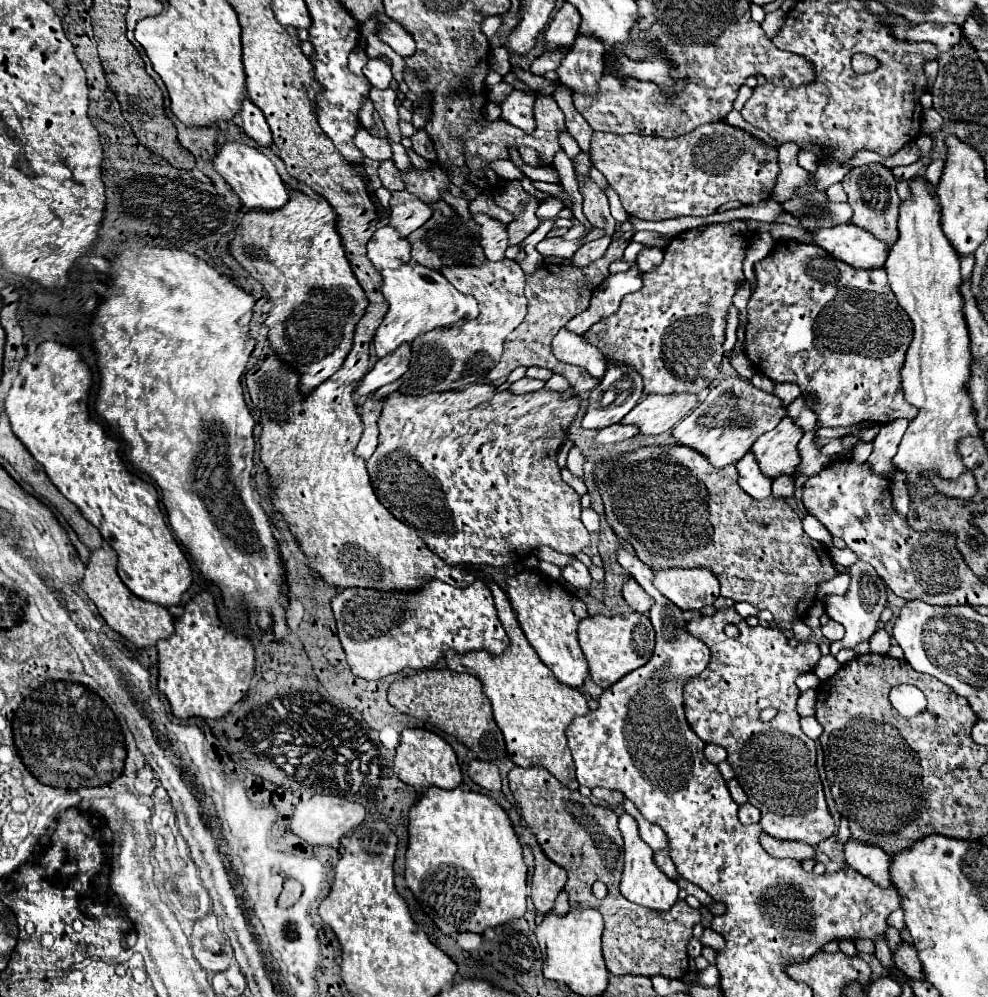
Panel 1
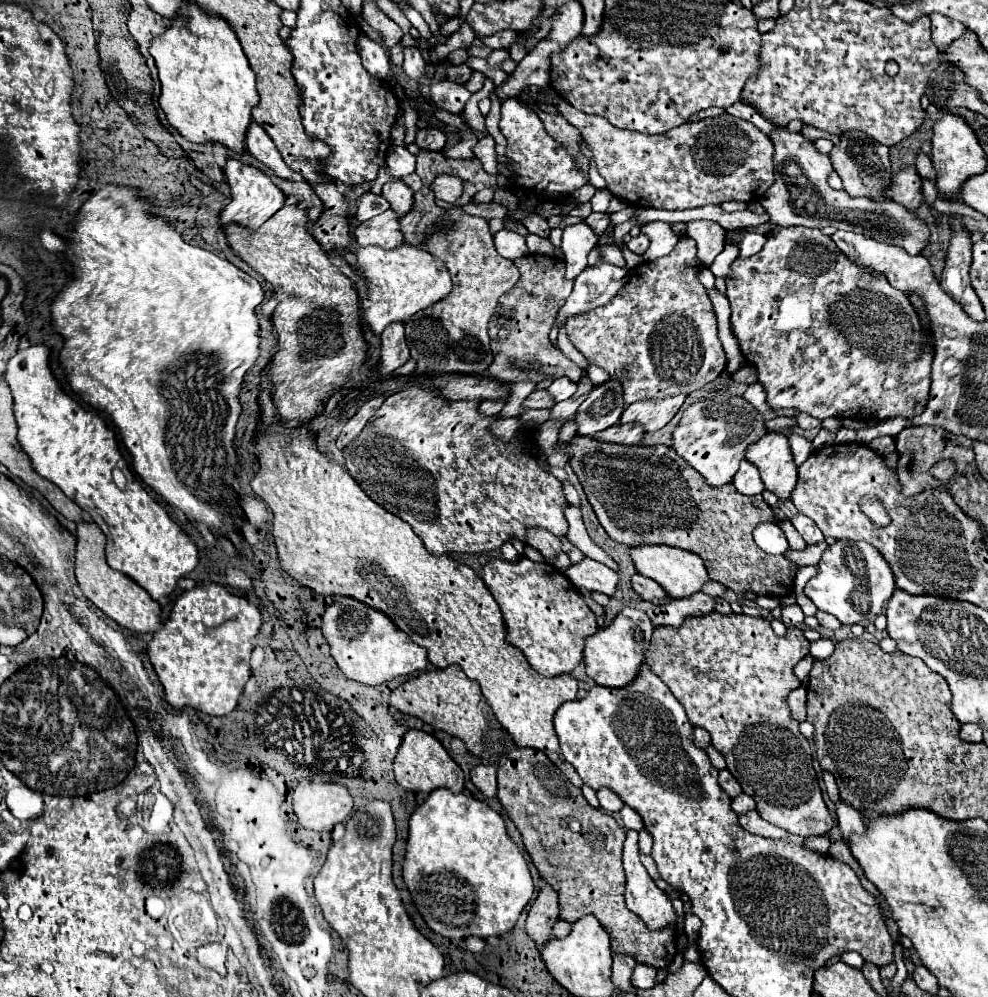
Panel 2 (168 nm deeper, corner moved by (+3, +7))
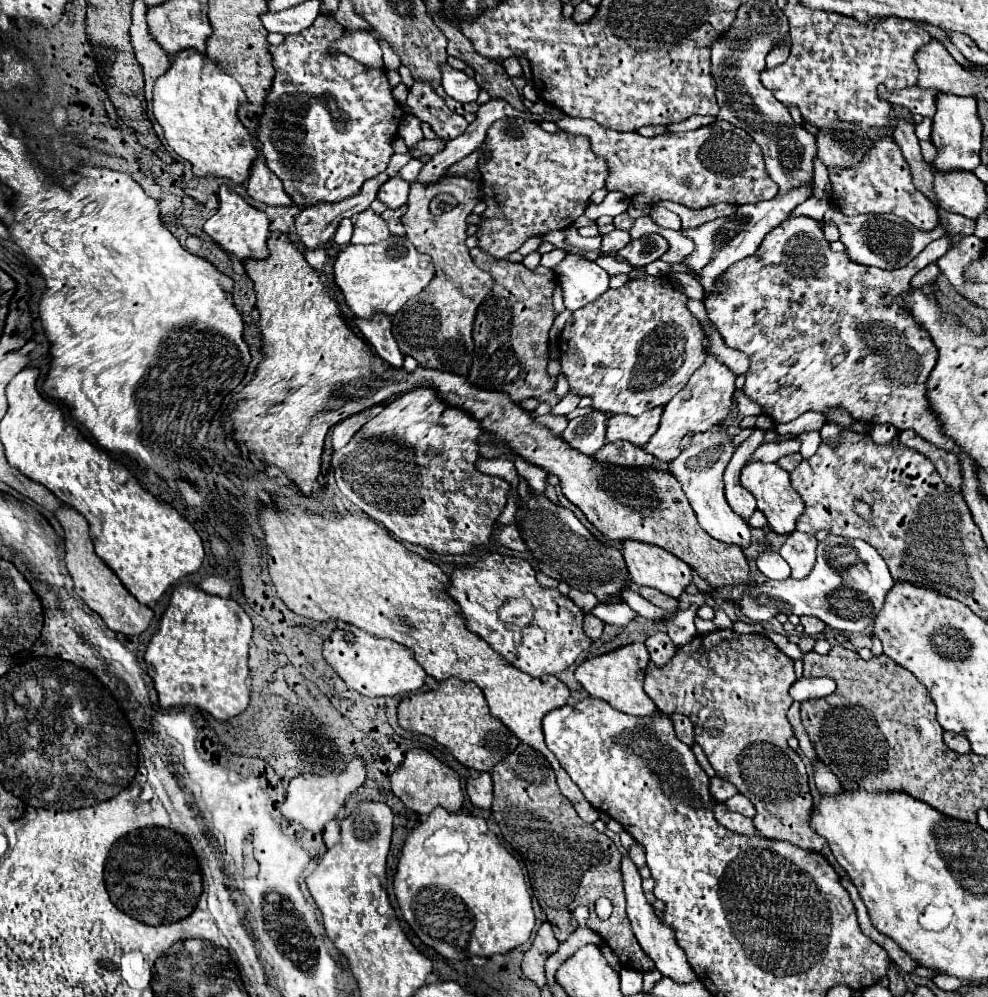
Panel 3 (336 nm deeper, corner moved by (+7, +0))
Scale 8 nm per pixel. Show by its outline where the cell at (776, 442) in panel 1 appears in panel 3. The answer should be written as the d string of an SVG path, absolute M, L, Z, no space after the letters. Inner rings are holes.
M751 461L741 471L741 485L753 493L757 499L757 509L765 513L769 525L777 533L791 533L795 531L795 521L803 513L803 499L799 493L791 487L789 473L779 467L777 463L763 463L763 461Z

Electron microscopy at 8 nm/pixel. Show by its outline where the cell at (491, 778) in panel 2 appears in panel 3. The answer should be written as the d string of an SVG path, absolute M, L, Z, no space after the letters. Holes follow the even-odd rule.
M477 773L467 779L467 795L471 803L479 809L489 809L491 799L493 799L493 785L491 785L491 775L489 773Z

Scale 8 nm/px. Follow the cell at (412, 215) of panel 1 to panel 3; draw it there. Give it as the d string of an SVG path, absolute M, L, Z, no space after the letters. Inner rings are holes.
M393 177L387 183L383 183L383 187L377 193L377 199L385 203L389 209L399 209L401 205L407 203L407 191L409 183L403 181L401 177Z

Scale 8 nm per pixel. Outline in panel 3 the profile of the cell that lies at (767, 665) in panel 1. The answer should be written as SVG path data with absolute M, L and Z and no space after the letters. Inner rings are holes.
M719 629L709 635L697 635L687 645L677 647L673 659L663 667L649 661L645 667L645 693L659 711L669 715L683 713L691 719L695 727L695 741L705 751L711 767L717 771L717 777L733 783L737 791L755 805L757 815L753 817L753 823L763 837L789 841L807 851L821 851L827 843L825 837L817 835L809 825L813 799L807 785L805 763L787 743L789 737L793 737L787 709L793 703L789 689L795 679L793 659L789 659L769 637Z

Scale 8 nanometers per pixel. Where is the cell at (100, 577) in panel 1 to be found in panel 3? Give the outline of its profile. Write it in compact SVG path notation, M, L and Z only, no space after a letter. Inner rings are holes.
M63 505L55 513L55 517L59 519L61 527L65 529L65 561L67 561L67 569L73 577L75 587L79 587L79 597L105 621L105 625L111 631L117 631L117 633L123 633L123 635L143 633L153 619L153 611L149 607L141 605L127 591L127 587L119 581L119 577L95 555L87 521L69 505Z

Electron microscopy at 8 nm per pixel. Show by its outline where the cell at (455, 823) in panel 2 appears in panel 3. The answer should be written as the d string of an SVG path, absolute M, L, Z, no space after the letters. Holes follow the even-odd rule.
M435 807L433 813L407 835L393 885L403 919L425 945L447 959L461 961L471 955L491 957L493 953L507 953L525 943L535 927L531 895L517 859L489 831L485 819L463 811L451 813L443 807Z

